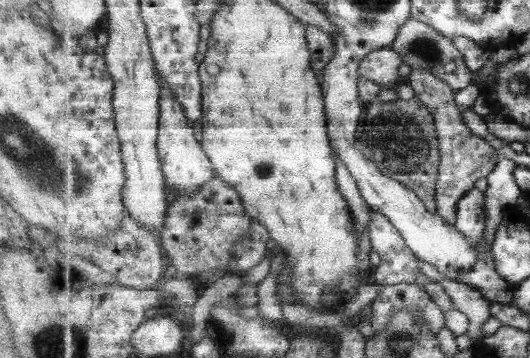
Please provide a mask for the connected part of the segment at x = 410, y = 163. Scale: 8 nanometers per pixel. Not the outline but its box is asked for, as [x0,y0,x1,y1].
[356,96,441,213]

